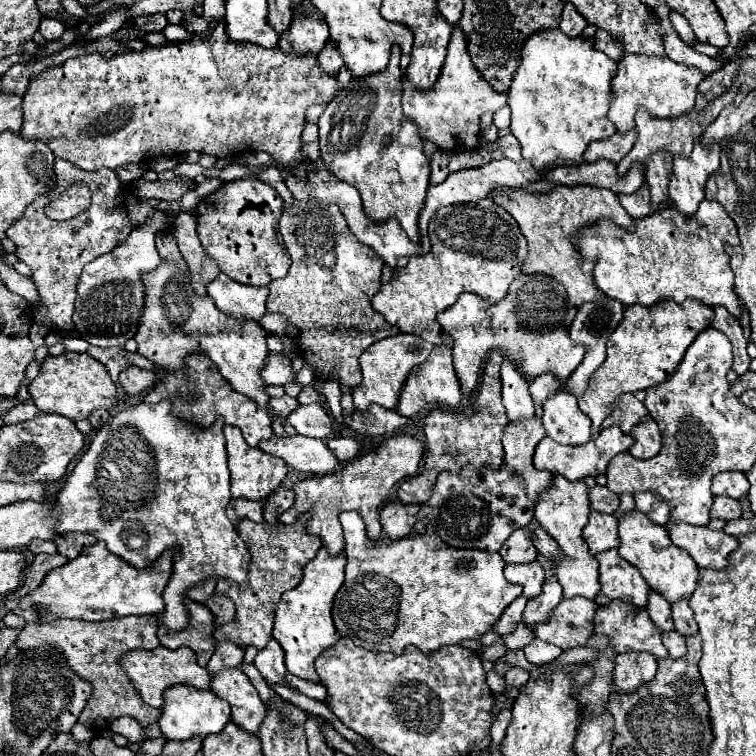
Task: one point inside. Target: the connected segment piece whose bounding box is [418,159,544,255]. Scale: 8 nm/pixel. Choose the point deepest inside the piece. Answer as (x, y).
(469, 185)

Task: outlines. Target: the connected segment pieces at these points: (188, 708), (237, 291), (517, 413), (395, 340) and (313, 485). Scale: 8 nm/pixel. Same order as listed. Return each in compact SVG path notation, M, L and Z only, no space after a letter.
M168 687L164 693L164 707L162 717L158 721L162 735L168 741L188 741L194 737L208 737L214 733L220 733L224 725L230 721L230 705L214 695L212 691L200 691L196 687Z
M220 273L208 285L208 295L214 299L220 311L232 317L258 321L266 313L266 297L268 297L266 287L242 285L224 273Z
M506 359L500 369L502 375L502 401L506 407L508 421L518 423L522 419L534 417L534 403L528 393L528 381L520 371Z
M400 333L396 337L388 337L388 339L382 339L378 343L370 345L360 357L362 383L352 389L354 409L356 411L366 411L370 405L376 403L380 407L386 407L386 409L394 411L396 405L398 405L400 391L402 391L402 387L406 383L408 373L430 355L432 347L434 347L432 343L422 341L416 335L406 335L406 333Z
M396 435L396 437L390 437L376 451L350 461L348 465L344 465L342 469L338 469L332 475L312 477L312 479L300 481L294 487L296 501L290 509L286 509L280 515L280 523L284 523L284 525L294 523L300 513L310 513L312 519L306 523L306 531L310 535L320 537L330 555L338 555L343 551L343 546L345 548L338 515L340 515L340 511L356 511L364 519L368 539L372 539L372 541L380 539L382 537L382 527L380 527L380 519L378 519L380 507L384 505L390 489L398 481L416 475L420 459L422 459L422 451L424 451L424 447L418 439L414 439L410 435Z

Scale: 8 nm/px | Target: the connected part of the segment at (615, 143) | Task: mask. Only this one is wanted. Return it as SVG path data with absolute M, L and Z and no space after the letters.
M630 131L630 135L614 135L610 139L604 139L604 141L594 141L590 143L590 147L586 149L586 155L584 155L584 161L586 163L594 163L598 159L606 159L614 165L618 165L622 161L622 157L632 149L634 145L634 139L636 139L636 131Z

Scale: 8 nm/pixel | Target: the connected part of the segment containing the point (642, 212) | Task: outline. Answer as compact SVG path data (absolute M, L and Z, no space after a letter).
M644 183L636 193L630 193L630 195L618 195L618 201L620 205L634 217L634 219L640 219L640 217L646 217L650 213L654 213L654 207L650 203L650 193L648 193L648 185Z

